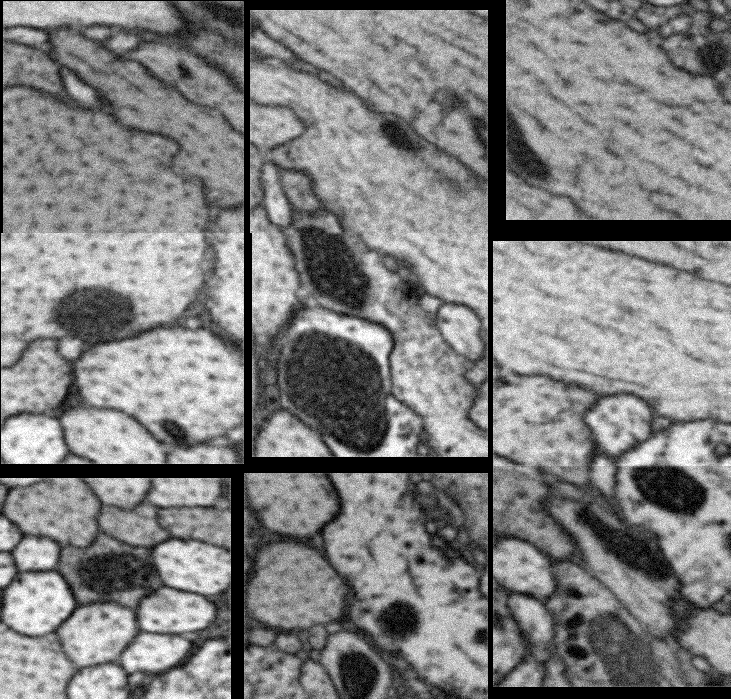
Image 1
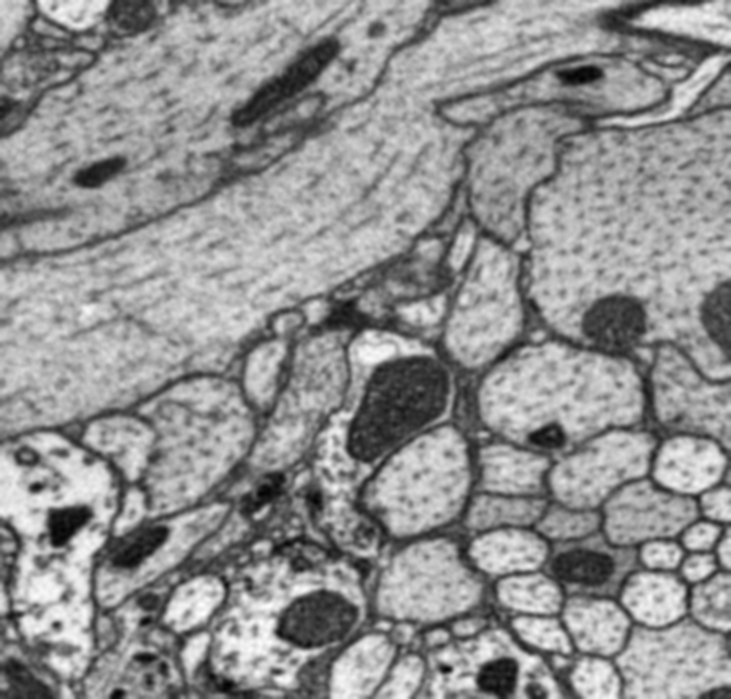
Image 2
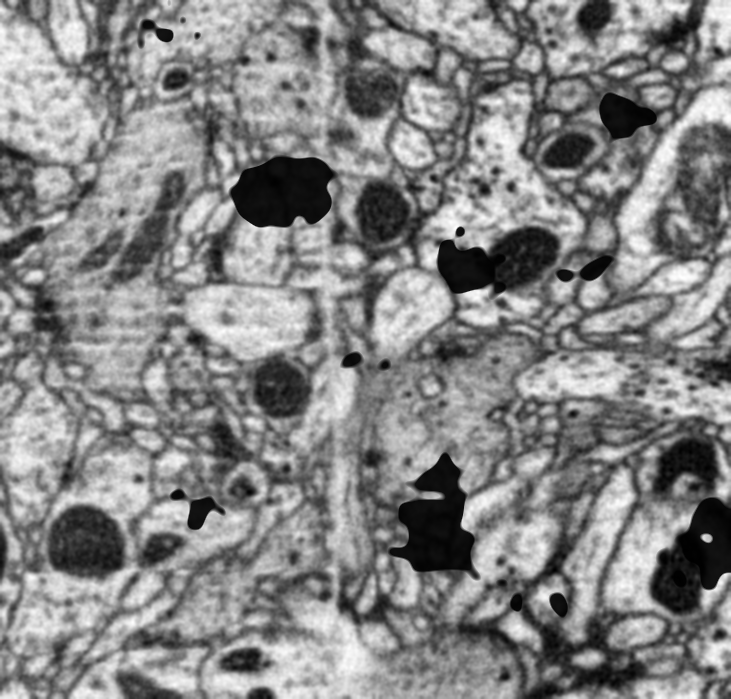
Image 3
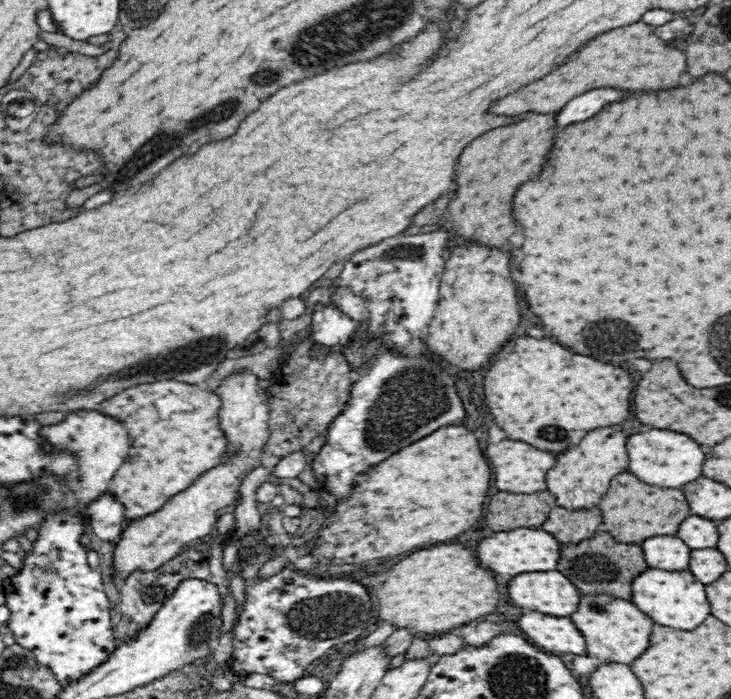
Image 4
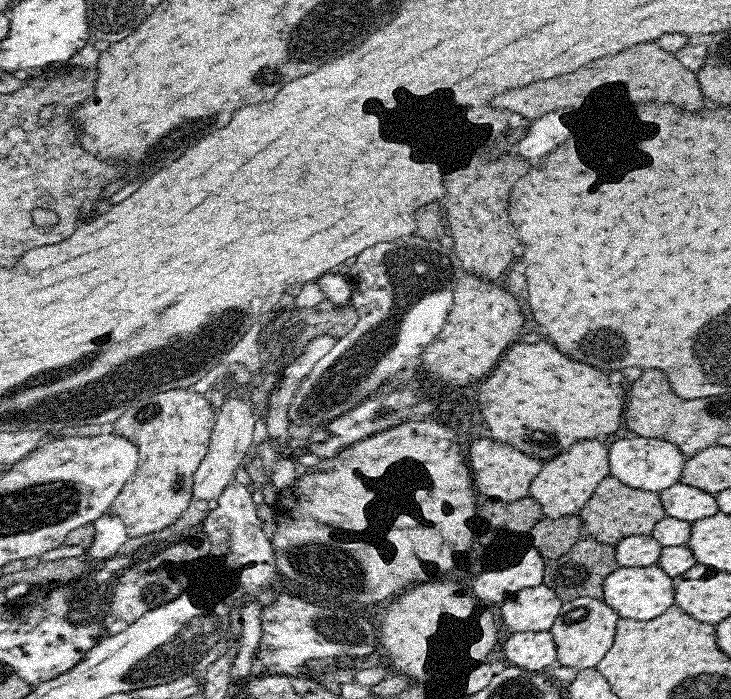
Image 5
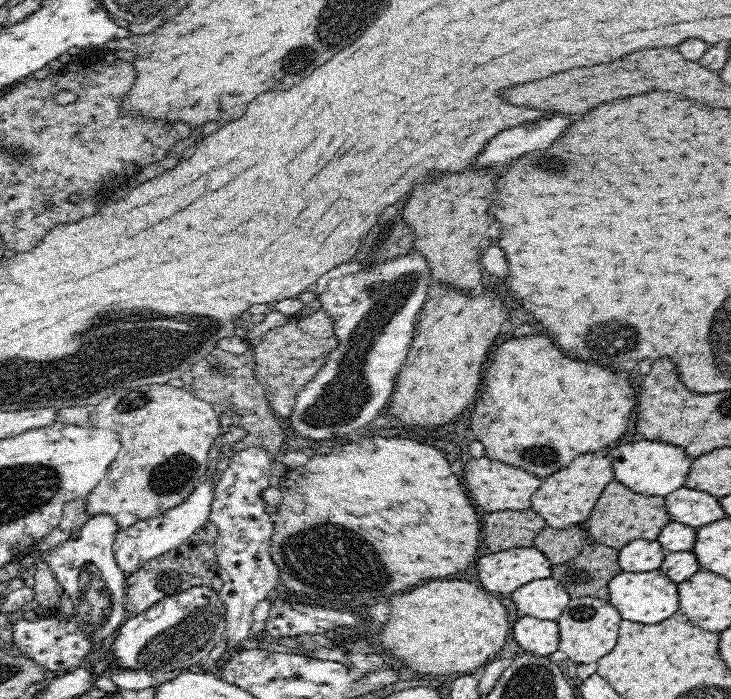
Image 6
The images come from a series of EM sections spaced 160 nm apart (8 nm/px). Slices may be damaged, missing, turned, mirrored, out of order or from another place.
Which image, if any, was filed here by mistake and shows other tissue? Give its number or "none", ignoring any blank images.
3

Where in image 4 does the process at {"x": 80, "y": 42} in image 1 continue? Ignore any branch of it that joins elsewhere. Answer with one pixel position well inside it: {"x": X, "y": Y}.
{"x": 495, "y": 165}

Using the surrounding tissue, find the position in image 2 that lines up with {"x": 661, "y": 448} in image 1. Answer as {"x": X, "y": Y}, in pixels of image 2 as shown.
{"x": 87, "y": 454}

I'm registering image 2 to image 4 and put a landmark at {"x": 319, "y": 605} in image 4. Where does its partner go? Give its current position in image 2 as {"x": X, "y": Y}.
{"x": 315, "y": 609}

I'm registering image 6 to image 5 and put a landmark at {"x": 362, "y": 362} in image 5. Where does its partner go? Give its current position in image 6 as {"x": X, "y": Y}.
{"x": 350, "y": 376}

